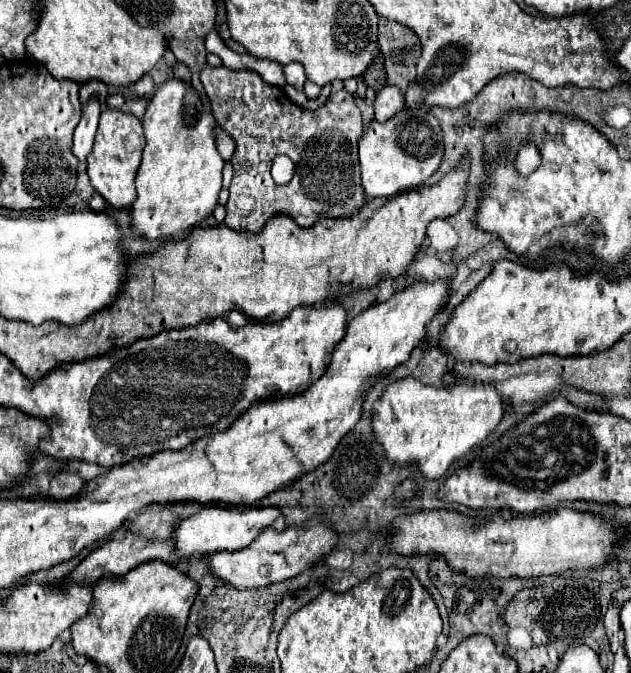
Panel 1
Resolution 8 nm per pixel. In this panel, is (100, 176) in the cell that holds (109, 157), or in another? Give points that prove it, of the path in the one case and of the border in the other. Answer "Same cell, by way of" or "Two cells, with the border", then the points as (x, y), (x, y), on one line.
Same cell, by way of (95, 174)

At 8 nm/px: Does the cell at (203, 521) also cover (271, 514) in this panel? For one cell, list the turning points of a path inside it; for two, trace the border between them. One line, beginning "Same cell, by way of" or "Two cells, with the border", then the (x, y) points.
Same cell, by way of (237, 520)

